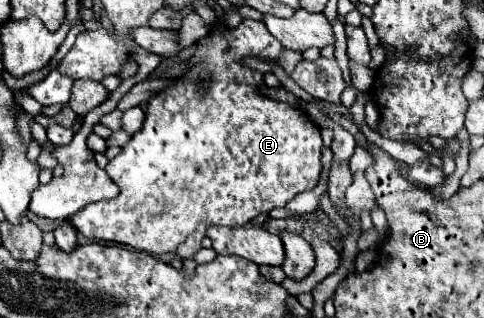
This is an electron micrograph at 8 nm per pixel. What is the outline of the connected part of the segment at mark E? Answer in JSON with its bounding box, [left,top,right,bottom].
[72,20,324,256]

